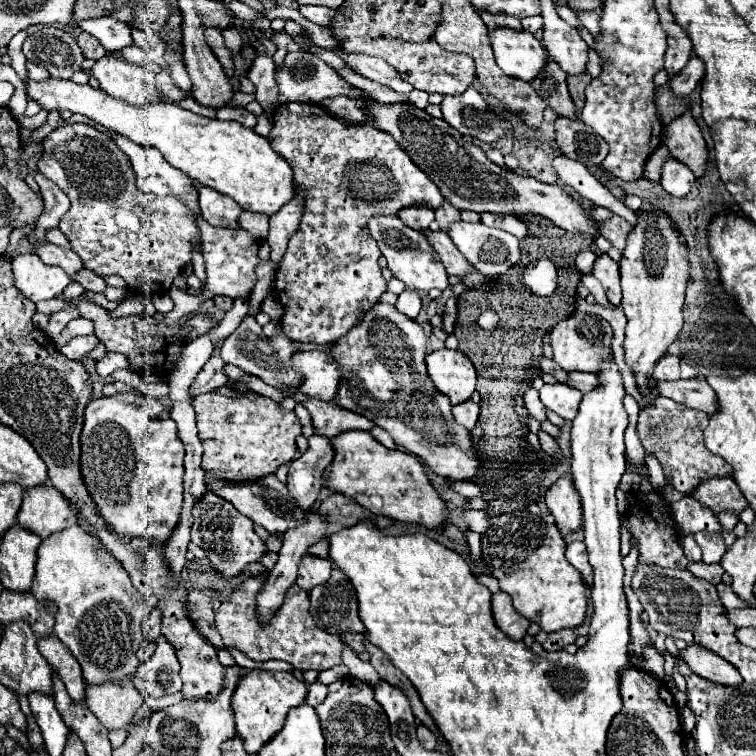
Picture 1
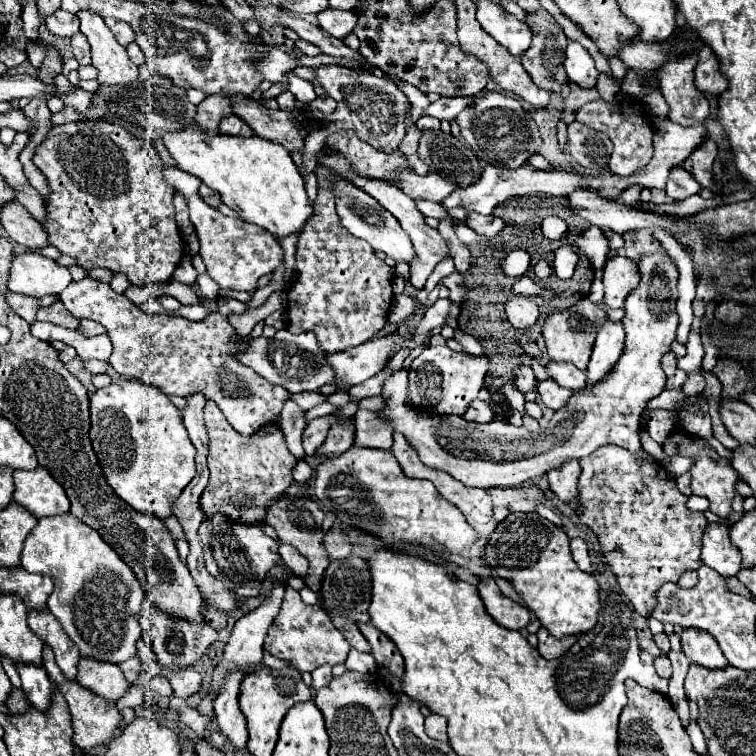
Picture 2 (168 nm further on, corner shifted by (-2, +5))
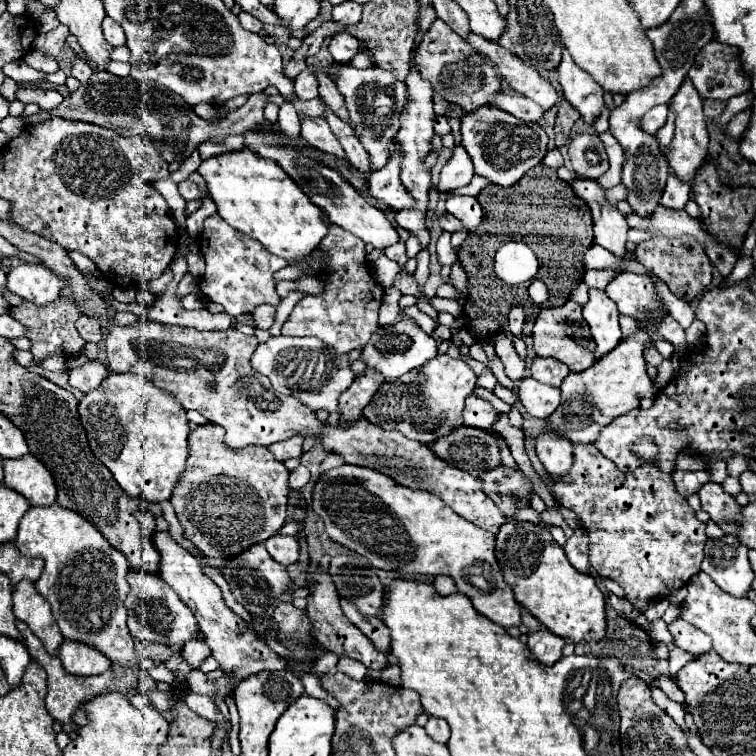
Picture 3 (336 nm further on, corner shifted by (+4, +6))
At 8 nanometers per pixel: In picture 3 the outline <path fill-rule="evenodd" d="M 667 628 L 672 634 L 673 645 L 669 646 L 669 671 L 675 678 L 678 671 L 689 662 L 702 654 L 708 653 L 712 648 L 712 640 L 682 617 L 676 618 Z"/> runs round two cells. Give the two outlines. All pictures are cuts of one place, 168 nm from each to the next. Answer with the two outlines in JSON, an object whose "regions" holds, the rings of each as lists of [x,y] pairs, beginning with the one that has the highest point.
{"regions":[[[[682,617],[676,618],[671,624],[667,624],[667,628],[672,634],[673,645],[685,650],[685,653],[693,654],[693,657],[708,653],[712,648],[711,638],[690,622],[684,621]]],[[[676,645],[669,646],[669,658],[667,658],[669,662],[669,671],[671,677],[675,678],[678,671],[682,669],[683,666],[686,666],[689,662],[695,659],[693,654],[685,653],[685,650],[681,650],[681,648],[677,648]]]]}

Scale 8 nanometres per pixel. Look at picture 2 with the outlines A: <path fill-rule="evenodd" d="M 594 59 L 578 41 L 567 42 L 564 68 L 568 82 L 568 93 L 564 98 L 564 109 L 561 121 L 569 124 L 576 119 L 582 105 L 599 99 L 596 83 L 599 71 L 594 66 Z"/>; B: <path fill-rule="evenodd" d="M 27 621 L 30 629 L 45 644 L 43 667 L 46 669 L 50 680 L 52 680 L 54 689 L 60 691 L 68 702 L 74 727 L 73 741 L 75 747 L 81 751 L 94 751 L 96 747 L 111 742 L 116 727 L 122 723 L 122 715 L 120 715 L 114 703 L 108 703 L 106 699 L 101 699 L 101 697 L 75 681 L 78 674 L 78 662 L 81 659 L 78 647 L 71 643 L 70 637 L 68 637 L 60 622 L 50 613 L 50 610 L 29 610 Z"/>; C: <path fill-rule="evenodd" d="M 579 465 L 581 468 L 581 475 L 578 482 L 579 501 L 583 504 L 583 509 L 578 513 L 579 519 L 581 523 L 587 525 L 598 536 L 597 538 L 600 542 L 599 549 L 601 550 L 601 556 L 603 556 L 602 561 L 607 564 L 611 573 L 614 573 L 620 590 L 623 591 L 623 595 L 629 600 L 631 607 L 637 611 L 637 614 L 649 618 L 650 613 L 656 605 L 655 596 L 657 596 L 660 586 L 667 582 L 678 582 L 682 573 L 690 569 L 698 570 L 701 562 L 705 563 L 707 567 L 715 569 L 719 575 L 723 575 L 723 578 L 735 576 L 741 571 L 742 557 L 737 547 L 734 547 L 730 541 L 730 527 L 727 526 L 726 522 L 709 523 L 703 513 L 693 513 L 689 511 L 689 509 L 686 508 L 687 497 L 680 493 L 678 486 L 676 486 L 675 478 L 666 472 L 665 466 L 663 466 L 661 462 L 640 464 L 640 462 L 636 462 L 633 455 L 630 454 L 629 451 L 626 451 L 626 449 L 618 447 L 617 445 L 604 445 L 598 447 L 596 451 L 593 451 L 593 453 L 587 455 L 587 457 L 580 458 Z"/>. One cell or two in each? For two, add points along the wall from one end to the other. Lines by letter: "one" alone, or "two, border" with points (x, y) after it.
A: two, border (569, 82), (576, 82), (584, 87), (595, 86)
B: two, border (45, 645), (51, 649), (54, 660), (61, 672), (69, 680), (74, 681)
C: two, border (709, 523), (701, 536), (701, 561)

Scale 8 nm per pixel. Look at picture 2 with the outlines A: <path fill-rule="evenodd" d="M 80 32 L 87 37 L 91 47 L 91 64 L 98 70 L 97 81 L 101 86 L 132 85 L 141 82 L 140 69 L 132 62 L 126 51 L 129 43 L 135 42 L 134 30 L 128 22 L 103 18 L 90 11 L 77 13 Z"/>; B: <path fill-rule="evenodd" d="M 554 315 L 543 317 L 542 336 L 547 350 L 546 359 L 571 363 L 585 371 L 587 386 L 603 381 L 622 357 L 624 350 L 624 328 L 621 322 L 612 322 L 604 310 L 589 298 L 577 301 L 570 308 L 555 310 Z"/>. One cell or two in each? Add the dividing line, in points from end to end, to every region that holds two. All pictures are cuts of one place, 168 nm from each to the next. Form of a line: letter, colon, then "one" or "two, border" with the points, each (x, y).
A: two, border (104, 18), (103, 21), (107, 28), (125, 47)
B: two, border (607, 318), (596, 329), (591, 355), (585, 372)

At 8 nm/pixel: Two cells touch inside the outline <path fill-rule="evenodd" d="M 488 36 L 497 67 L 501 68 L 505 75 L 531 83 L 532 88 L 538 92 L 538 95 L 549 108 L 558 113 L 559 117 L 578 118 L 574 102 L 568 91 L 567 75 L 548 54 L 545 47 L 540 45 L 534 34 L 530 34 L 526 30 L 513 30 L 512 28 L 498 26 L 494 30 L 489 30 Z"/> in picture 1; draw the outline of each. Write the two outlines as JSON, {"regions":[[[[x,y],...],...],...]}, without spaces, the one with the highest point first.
{"regions":[[[[498,26],[489,30],[488,36],[497,67],[505,75],[531,83],[545,70],[549,54],[534,34]]],[[[548,56],[545,70],[542,70],[535,80],[532,80],[531,86],[546,105],[558,113],[559,117],[578,118],[574,102],[568,91],[567,75],[552,56]]]]}

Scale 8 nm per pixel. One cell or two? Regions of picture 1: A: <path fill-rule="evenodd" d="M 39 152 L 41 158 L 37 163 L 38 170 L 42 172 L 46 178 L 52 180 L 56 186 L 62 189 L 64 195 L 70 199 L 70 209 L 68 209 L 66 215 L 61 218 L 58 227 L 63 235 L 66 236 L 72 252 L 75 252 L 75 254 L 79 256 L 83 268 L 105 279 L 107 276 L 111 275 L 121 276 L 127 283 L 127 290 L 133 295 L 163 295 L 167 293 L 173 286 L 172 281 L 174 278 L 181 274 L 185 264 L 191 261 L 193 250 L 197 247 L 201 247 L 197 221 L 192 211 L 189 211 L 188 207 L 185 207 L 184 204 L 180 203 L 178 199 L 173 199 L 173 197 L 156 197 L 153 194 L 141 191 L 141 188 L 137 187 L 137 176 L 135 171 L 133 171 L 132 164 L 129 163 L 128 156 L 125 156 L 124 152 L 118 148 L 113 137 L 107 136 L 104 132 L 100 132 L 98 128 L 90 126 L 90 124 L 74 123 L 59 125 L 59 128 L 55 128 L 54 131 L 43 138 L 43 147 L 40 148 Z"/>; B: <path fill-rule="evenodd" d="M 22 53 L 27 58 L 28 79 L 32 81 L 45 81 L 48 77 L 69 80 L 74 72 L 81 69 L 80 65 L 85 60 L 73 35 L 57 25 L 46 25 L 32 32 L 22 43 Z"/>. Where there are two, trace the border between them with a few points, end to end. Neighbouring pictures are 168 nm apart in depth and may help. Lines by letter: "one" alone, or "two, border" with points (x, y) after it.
A: one
B: two, border (27, 61), (37, 63), (49, 76)

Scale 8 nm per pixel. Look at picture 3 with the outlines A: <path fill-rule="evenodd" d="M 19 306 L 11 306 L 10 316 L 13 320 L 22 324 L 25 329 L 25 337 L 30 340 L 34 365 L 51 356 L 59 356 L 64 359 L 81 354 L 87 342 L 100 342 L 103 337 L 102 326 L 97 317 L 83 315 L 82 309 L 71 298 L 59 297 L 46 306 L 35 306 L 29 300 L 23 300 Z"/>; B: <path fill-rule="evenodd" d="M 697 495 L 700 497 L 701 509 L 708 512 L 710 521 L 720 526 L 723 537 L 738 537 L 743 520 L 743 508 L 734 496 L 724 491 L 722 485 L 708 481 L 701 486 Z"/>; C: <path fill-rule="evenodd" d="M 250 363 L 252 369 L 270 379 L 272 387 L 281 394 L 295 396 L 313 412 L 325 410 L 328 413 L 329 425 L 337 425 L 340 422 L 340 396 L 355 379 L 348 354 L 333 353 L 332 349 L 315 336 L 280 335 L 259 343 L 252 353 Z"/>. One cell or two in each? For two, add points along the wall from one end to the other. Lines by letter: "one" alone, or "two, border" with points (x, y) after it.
A: two, border (82, 314), (74, 324), (75, 329), (86, 343)
B: one
C: one

